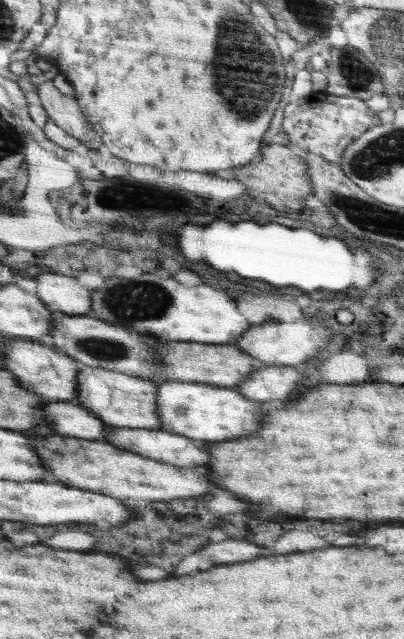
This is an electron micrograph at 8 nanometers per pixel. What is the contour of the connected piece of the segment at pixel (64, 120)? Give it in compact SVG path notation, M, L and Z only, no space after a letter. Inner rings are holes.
M52 81L38 85L38 95L41 105L55 124L75 136L81 144L98 143L98 134L81 112L75 97L61 93Z

